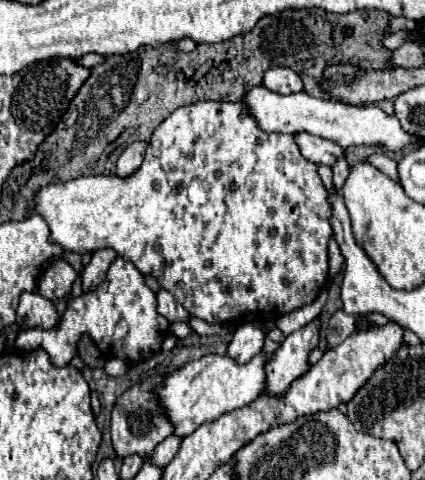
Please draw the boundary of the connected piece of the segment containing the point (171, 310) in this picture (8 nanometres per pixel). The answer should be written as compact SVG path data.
M164 288L158 290L156 300L158 300L158 308L156 308L156 310L158 310L164 318L168 318L170 322L186 322L186 320L190 318L188 312L182 308L182 304L180 304L170 292L166 292Z

